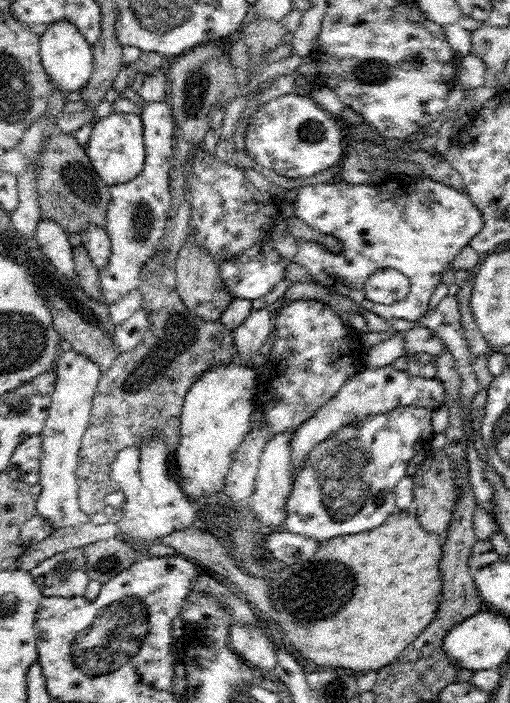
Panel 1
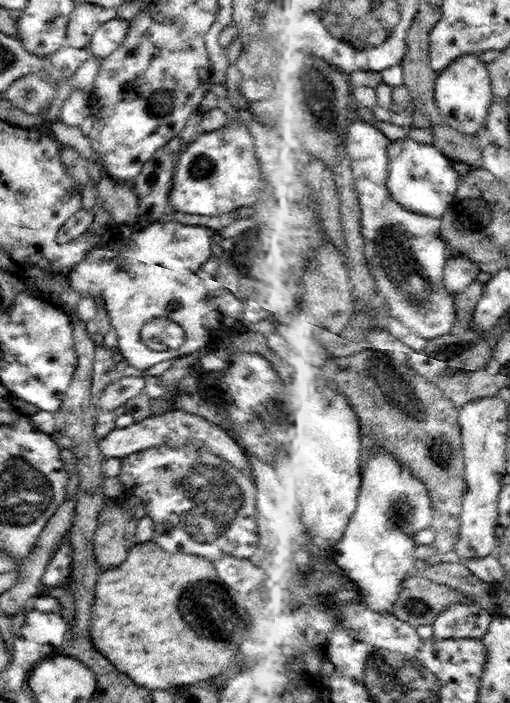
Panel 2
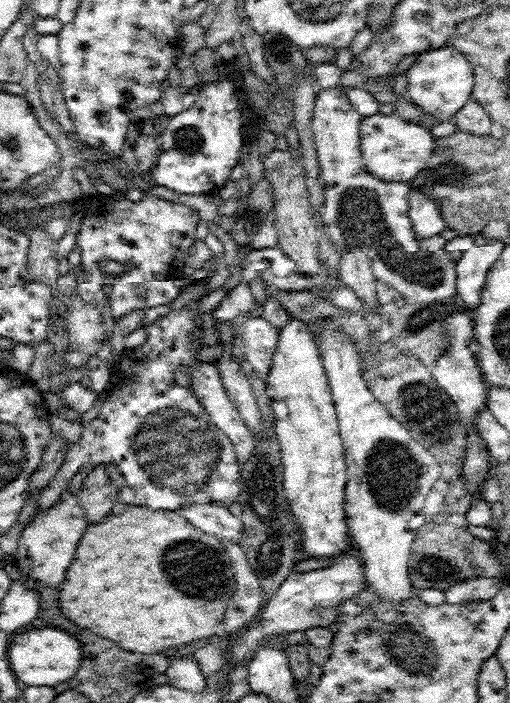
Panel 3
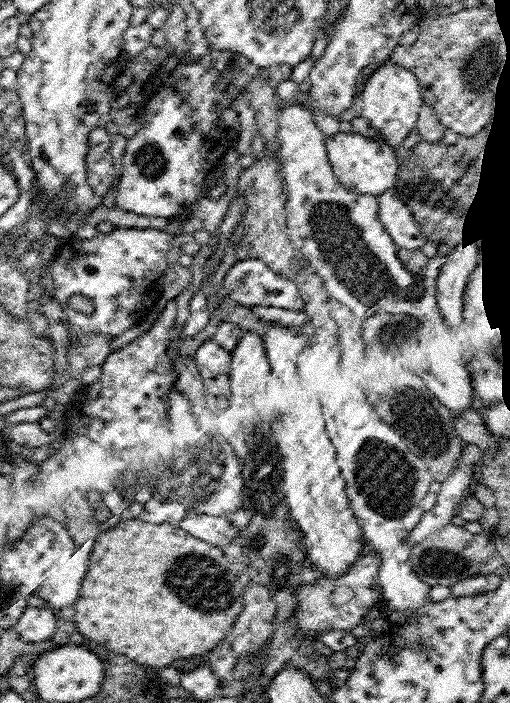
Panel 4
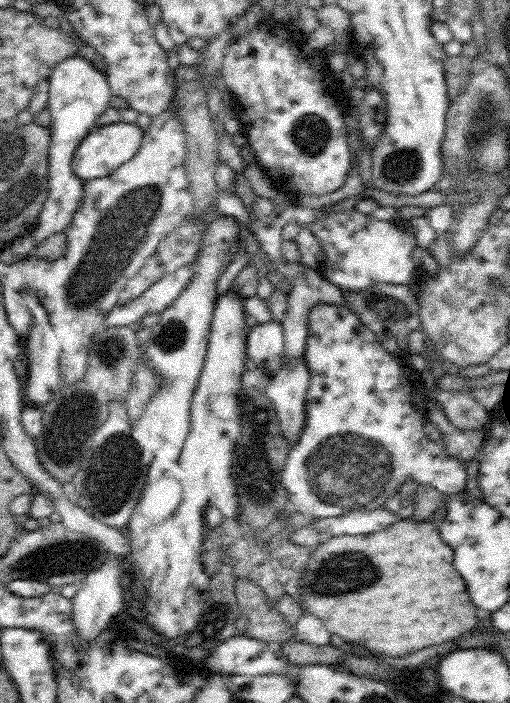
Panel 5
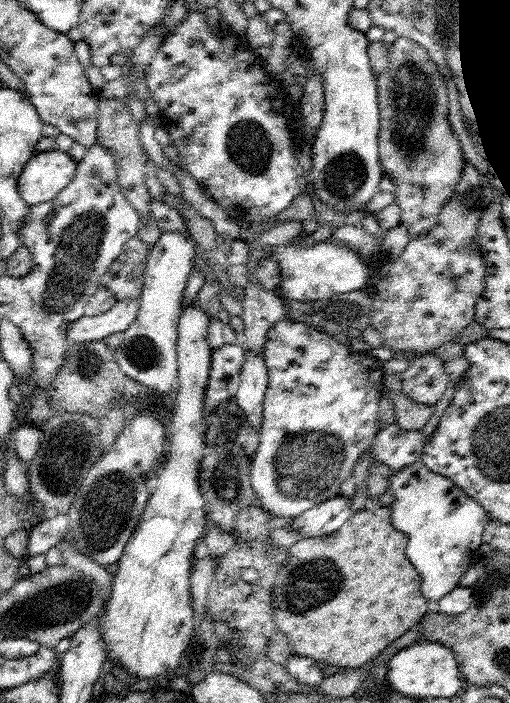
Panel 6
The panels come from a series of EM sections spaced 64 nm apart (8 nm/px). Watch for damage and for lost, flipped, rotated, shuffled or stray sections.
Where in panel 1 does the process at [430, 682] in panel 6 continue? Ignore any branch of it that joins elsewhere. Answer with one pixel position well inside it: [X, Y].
[481, 643]

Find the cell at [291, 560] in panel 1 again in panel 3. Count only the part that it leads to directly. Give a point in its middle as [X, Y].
[218, 520]

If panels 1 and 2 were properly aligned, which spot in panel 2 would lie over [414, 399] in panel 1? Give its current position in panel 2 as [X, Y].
[138, 443]

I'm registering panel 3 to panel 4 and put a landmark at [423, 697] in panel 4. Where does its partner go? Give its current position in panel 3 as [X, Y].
[408, 702]

